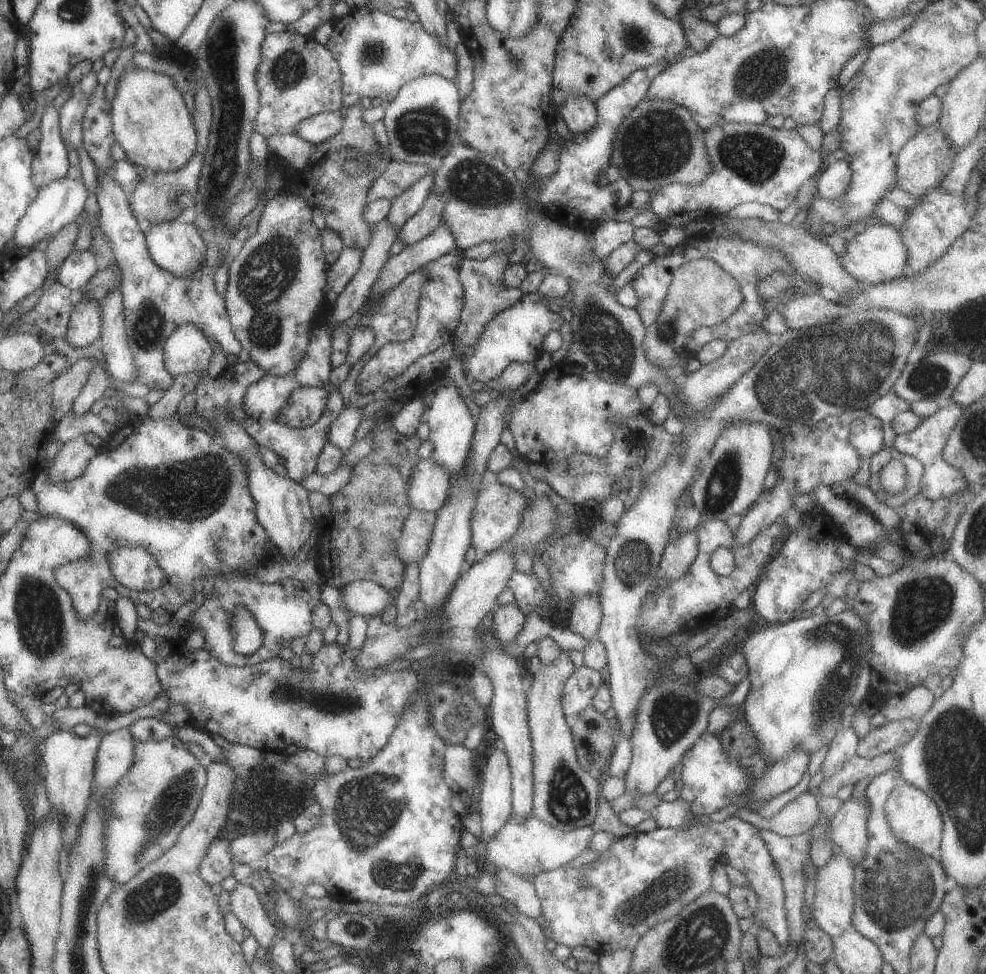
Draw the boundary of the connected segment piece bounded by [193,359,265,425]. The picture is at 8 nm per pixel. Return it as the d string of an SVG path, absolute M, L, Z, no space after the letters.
M251 359L239 362L229 360L225 369L216 377L205 374L194 386L194 412L201 416L205 424L211 425L216 406L225 408L237 418L237 422L247 420L242 402L247 386L257 382L264 372Z

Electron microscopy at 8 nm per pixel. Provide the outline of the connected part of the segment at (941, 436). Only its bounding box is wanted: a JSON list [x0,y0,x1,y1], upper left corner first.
[892,403,966,501]

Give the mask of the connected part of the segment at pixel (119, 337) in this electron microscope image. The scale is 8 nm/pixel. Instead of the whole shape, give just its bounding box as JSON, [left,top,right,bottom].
[99,289,135,382]

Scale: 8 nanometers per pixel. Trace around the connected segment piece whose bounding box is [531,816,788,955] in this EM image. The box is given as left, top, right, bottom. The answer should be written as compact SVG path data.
M735 816L723 822L693 817L689 823L677 829L656 827L651 832L628 832L615 838L607 851L599 853L597 860L579 868L565 864L540 872L531 880L540 904L544 932L555 944L563 944L569 949L576 946L587 947L597 955L617 949L632 949L644 932L675 916L689 902L708 890L711 869L719 862L721 854L725 858L725 864L731 865L747 877L749 887L756 894L757 906L752 914L755 925L767 928L781 946L788 942L788 926L784 917L782 884L778 870L765 848L759 830L748 822Z

